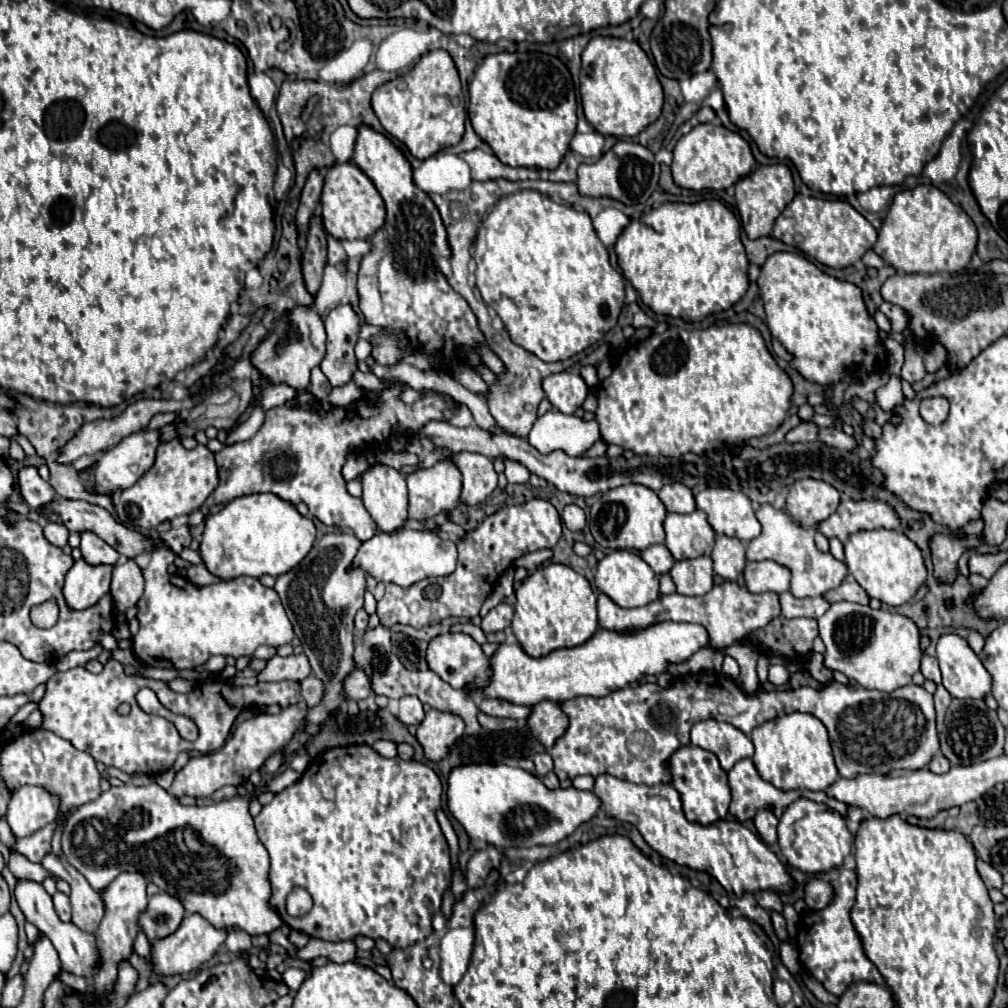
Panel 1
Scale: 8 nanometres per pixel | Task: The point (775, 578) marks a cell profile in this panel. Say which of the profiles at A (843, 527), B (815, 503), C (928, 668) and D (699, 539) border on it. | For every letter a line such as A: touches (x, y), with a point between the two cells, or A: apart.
A: apart
B: apart
C: apart
D: apart

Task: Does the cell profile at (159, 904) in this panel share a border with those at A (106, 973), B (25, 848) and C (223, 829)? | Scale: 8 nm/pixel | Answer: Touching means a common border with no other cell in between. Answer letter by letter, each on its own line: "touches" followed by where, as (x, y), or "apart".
A: touches (142, 913)
B: apart
C: touches (174, 898)

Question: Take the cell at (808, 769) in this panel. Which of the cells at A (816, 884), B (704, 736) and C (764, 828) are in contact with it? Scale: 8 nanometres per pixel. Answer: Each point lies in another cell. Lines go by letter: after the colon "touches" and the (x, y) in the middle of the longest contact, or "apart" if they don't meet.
A: apart
B: touches (752, 744)
C: apart

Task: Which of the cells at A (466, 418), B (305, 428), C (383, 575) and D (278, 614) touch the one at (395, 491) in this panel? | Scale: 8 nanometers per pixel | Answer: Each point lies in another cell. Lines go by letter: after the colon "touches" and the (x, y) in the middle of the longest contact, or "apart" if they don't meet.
A: apart
B: touches (369, 514)
C: touches (391, 531)
D: apart

